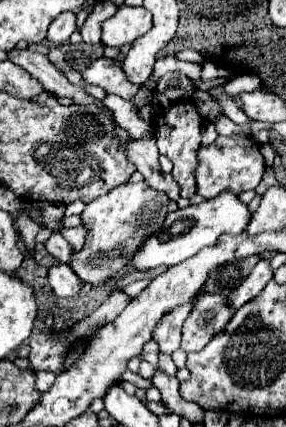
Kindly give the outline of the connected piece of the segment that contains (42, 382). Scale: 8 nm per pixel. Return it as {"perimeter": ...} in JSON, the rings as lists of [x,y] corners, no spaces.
{"perimeter":[[[38,371],[36,372],[36,384],[35,384],[35,388],[40,392],[40,393],[45,393],[46,391],[49,390],[49,388],[52,386],[52,384],[54,382],[49,382],[49,381],[53,381],[53,376],[55,377],[55,375],[51,372],[47,372],[47,371]]]}

